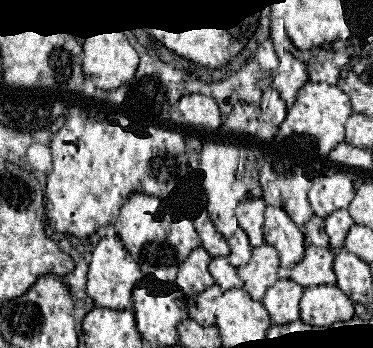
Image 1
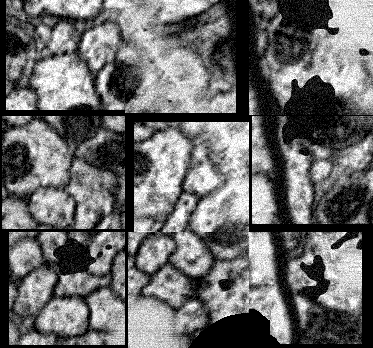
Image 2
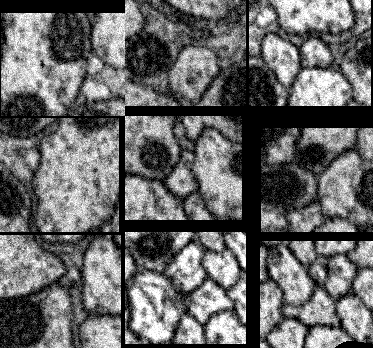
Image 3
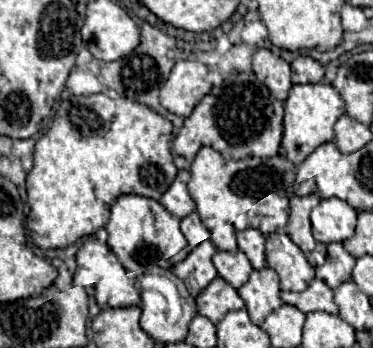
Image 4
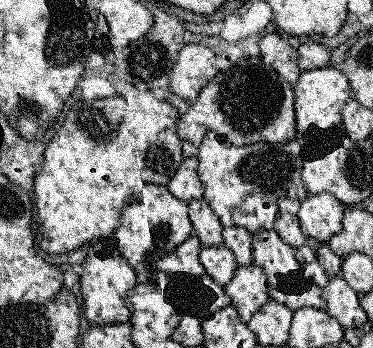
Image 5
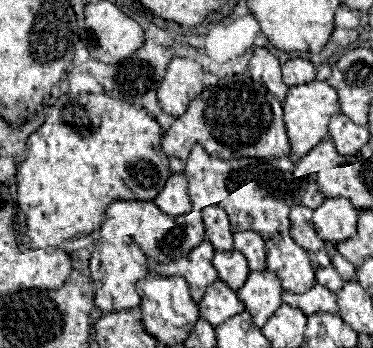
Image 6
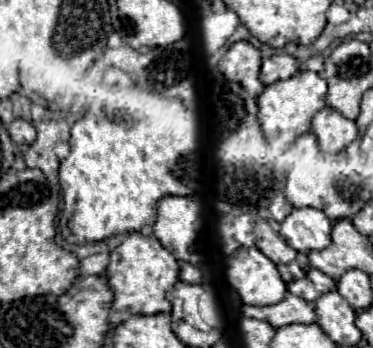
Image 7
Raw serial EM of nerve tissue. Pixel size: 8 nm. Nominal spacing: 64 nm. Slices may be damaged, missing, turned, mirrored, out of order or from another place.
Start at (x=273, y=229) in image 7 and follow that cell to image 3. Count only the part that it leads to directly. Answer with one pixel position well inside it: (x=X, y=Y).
(x=304, y=222)

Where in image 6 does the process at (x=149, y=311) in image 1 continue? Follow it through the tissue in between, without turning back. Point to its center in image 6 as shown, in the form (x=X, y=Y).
(x=162, y=331)

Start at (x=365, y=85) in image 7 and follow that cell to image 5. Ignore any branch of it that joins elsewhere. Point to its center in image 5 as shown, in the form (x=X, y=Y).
(x=372, y=62)

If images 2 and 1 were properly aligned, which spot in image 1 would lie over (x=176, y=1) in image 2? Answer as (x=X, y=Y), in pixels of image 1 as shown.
(x=199, y=39)

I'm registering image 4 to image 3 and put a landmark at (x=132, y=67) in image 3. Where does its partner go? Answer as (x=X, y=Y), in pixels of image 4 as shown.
(x=125, y=83)

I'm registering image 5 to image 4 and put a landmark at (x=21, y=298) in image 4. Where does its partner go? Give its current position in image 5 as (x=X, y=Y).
(x=33, y=302)

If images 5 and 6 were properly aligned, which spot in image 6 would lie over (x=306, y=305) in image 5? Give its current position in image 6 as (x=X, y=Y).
(x=321, y=310)

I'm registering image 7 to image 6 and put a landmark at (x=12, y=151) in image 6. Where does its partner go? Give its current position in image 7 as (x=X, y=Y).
(x=56, y=146)

